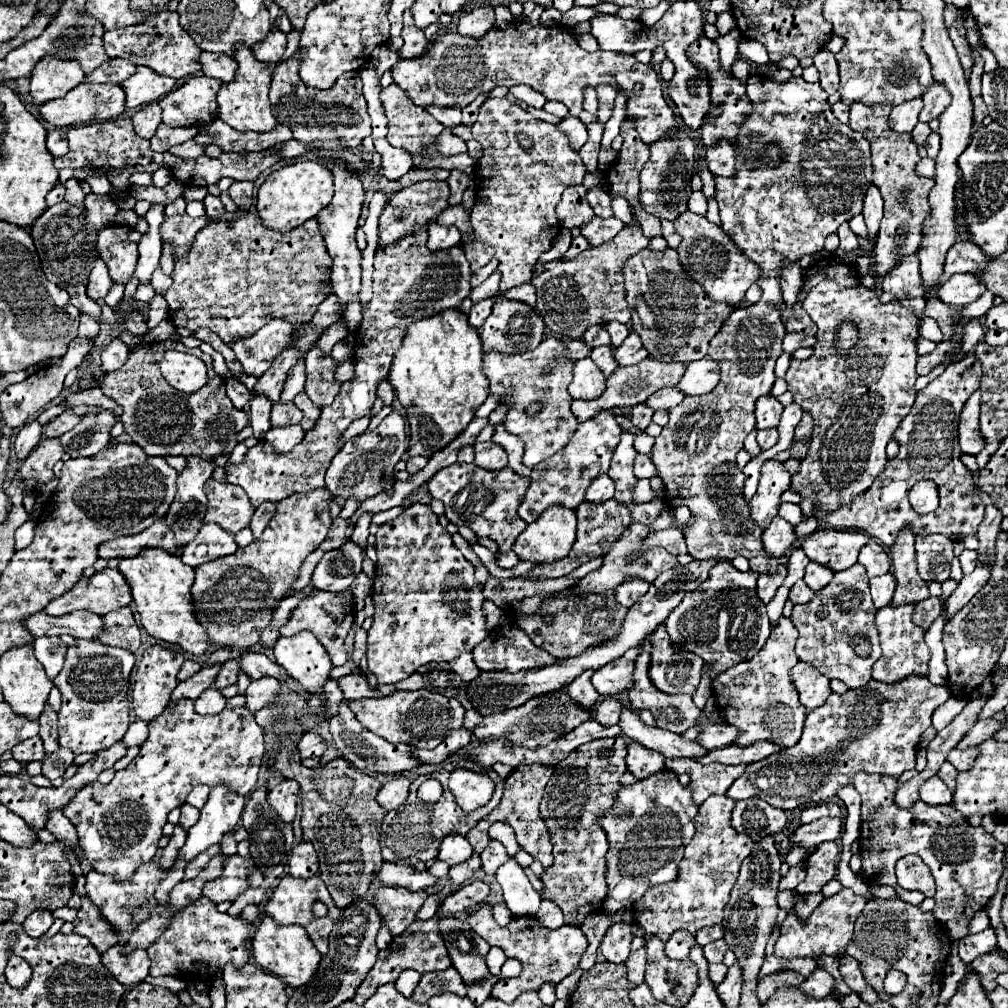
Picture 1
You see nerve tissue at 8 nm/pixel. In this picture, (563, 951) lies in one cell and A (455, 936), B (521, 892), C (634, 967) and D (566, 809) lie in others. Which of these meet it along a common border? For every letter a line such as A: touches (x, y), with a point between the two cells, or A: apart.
A: touches (477, 934)
B: touches (524, 916)
C: apart
D: touches (571, 926)

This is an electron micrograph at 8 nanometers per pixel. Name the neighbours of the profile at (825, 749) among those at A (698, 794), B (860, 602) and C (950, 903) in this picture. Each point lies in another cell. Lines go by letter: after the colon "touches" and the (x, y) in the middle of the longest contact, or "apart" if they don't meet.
A: touches (736, 779)
B: touches (860, 687)
C: touches (872, 774)

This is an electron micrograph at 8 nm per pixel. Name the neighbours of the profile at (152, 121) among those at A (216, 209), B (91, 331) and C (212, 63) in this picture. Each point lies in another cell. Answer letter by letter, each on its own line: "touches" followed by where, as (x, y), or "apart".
A: apart
B: apart
C: apart

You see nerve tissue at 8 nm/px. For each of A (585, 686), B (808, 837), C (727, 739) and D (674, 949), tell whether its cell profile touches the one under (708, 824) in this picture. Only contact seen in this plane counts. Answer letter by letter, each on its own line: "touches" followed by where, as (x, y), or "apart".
A: apart
B: apart
C: apart
D: touches (680, 929)

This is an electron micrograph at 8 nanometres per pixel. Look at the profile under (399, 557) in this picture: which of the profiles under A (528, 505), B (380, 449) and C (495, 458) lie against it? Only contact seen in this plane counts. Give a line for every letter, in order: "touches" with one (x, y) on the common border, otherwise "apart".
A: apart
B: apart
C: apart

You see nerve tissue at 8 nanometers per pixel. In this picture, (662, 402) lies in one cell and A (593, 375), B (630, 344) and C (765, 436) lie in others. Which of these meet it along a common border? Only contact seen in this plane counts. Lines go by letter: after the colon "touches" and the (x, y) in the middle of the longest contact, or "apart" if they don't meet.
A: apart
B: apart
C: apart

